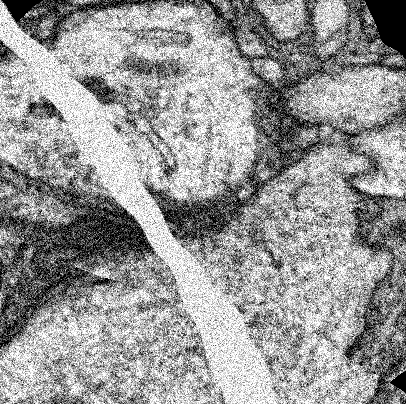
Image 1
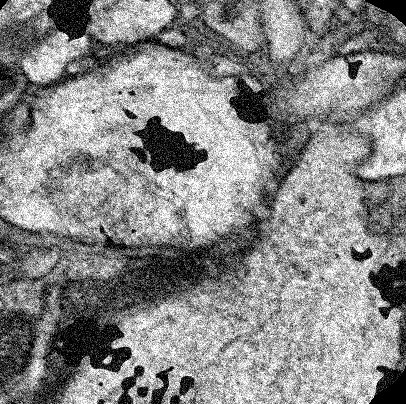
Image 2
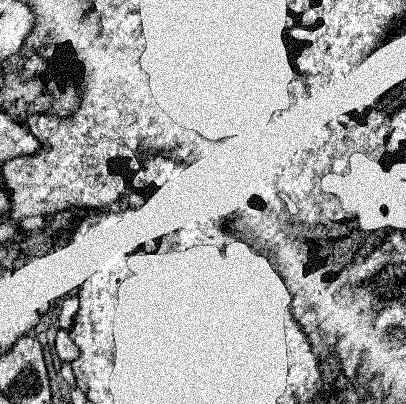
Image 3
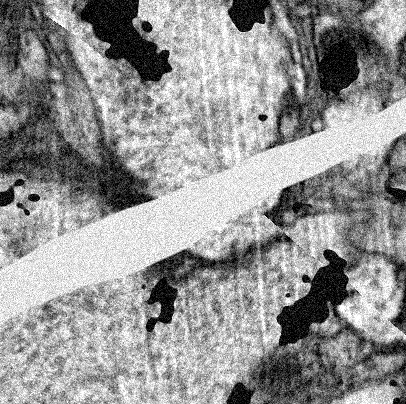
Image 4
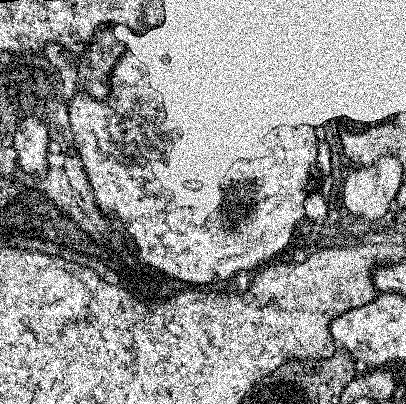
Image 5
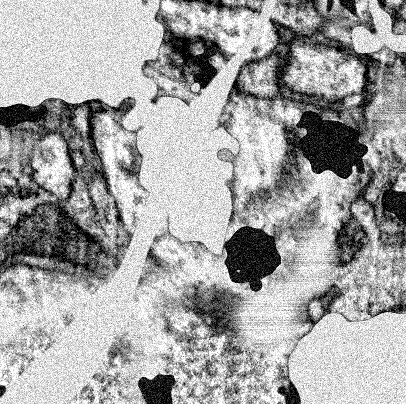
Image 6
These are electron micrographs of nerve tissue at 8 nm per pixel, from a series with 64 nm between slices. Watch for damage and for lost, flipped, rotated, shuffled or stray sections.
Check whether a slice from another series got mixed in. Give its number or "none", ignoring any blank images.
none

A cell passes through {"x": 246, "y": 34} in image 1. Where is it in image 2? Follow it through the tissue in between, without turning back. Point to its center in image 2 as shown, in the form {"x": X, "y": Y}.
{"x": 222, "y": 67}

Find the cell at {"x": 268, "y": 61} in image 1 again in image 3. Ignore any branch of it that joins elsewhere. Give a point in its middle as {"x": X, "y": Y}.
{"x": 69, "y": 308}

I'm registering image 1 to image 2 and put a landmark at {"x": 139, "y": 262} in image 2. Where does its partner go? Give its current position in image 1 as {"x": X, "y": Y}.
{"x": 88, "y": 222}

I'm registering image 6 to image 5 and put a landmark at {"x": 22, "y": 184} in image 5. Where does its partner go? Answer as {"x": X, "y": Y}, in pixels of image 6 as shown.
{"x": 41, "y": 194}

